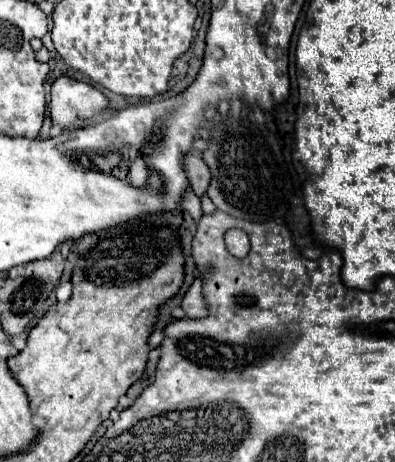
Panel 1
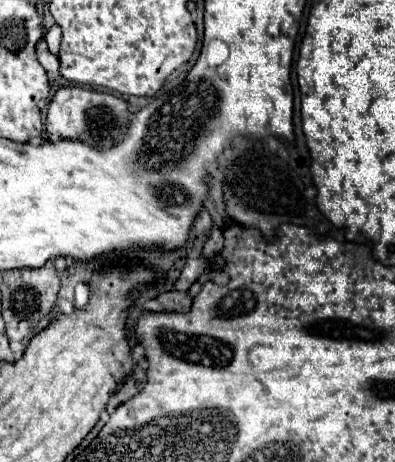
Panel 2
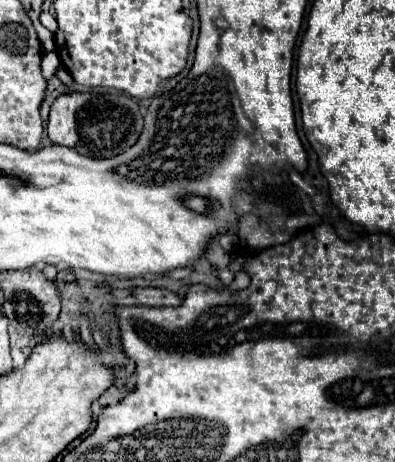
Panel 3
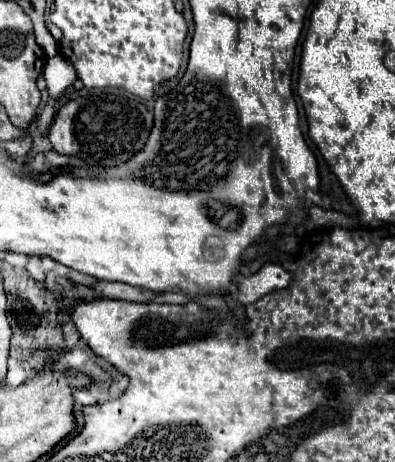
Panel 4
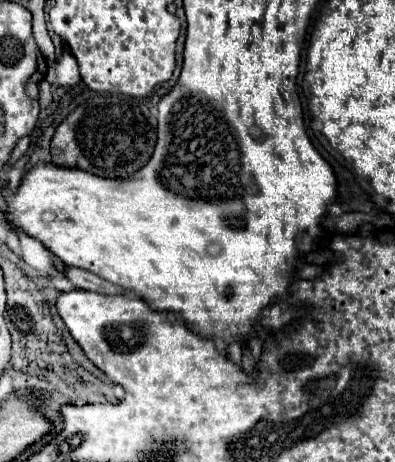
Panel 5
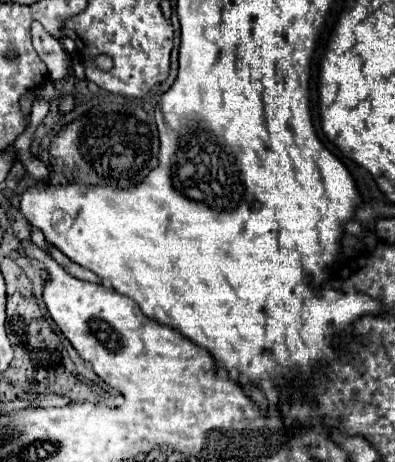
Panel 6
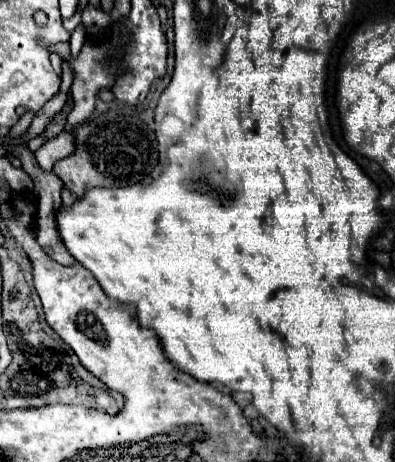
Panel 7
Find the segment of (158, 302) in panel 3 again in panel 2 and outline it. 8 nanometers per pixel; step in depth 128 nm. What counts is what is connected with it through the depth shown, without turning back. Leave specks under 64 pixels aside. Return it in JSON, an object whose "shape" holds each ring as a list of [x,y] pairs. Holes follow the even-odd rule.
{"shape":[[[164,292],[156,300],[172,312],[188,312],[192,308],[192,296],[188,292]]]}

